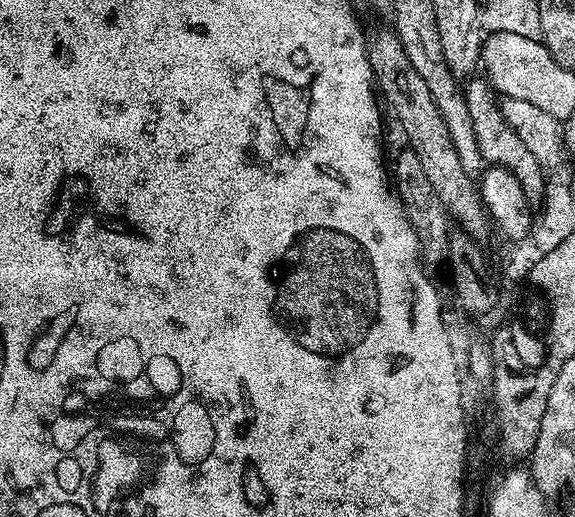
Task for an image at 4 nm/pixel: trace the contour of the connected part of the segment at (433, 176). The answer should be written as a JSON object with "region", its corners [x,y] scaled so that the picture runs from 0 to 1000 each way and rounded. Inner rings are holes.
{"region":[[[671,52],[640,79],[643,128],[650,139],[656,178],[663,193],[678,201],[689,232],[699,240],[706,255],[711,286],[730,300],[730,317],[744,337],[744,348],[758,377],[765,377],[765,393],[772,393],[777,412],[802,449],[812,451],[833,470],[845,470],[856,453],[856,431],[845,418],[845,402],[838,398],[838,383],[831,375],[826,348],[807,338],[807,323],[800,323],[800,300],[793,300],[793,284],[786,277],[786,261],[779,261],[779,238],[772,238],[772,222],[765,222],[765,207],[751,191],[751,176],[744,176],[744,161],[730,153],[723,130],[710,122],[710,106],[703,106],[703,91],[683,54]]]}

